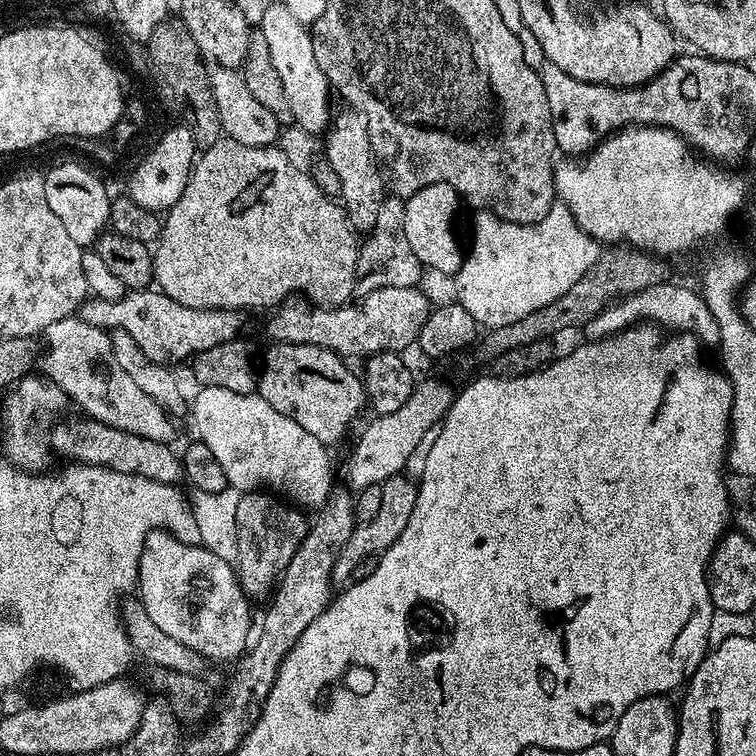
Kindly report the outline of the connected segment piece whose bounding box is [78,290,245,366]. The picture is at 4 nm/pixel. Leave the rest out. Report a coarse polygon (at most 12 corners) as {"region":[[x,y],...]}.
{"region":[[159,290],[89,298],[78,315],[126,330],[146,358],[191,361],[237,339],[238,308],[182,306]]}

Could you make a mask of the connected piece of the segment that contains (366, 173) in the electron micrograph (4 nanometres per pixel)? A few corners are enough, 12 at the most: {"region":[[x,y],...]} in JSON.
{"region":[[331,117],[323,137],[352,231],[367,234],[386,197],[368,123]]}

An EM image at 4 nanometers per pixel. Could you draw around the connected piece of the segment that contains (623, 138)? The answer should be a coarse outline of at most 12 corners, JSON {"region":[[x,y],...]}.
{"region":[[669,128],[555,165],[604,246],[669,258],[728,228],[748,184]]}

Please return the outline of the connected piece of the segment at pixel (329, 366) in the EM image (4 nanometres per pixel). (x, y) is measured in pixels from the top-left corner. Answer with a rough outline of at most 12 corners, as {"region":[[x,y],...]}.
{"region":[[273,343],[258,394],[325,446],[366,408],[322,346]]}

